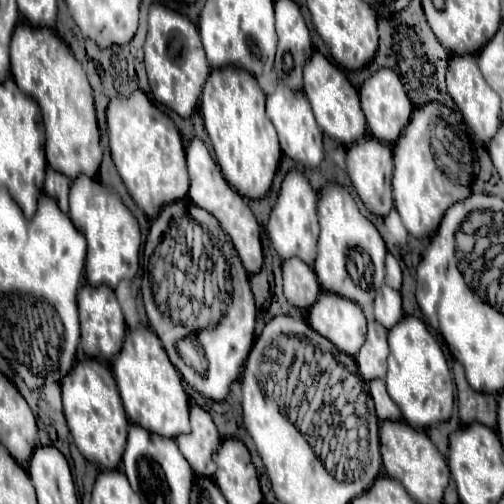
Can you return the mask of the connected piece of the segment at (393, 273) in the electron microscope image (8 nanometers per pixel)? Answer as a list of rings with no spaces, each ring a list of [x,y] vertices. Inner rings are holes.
[[[392,254],[386,256],[386,284],[394,290],[400,290],[400,284],[402,284],[402,272]]]

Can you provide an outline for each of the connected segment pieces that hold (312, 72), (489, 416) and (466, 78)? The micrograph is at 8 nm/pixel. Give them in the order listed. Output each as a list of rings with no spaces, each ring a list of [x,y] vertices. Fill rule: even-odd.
[[[314,52],[310,62],[304,70],[304,94],[312,106],[312,112],[316,116],[316,122],[320,130],[334,138],[336,142],[350,146],[366,136],[366,118],[362,118],[362,108],[358,106],[358,92],[356,88],[346,80],[346,76],[330,64],[320,52]]]
[[[458,362],[452,364],[454,372],[454,384],[456,384],[456,396],[458,396],[458,412],[460,412],[460,422],[464,426],[472,422],[480,422],[488,428],[496,428],[496,396],[494,394],[478,394],[470,390],[464,370]]]
[[[466,54],[466,58],[452,56],[450,70],[446,72],[446,84],[448,84],[448,94],[452,96],[454,104],[462,112],[464,122],[472,130],[474,138],[482,144],[488,144],[490,138],[494,138],[494,134],[500,128],[500,98],[498,94],[494,94],[494,90],[490,90],[490,86],[486,86],[486,82],[482,82],[476,56],[472,54]]]

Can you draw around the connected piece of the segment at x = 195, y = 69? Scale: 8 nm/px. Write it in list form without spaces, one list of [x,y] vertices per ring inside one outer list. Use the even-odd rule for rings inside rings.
[[[152,4],[148,10],[148,38],[144,44],[146,76],[154,94],[154,100],[172,108],[178,116],[188,118],[200,100],[202,86],[210,74],[210,64],[198,38],[198,26],[186,16],[162,6]]]

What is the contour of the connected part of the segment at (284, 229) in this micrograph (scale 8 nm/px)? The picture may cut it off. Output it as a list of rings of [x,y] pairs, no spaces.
[[[292,170],[286,174],[278,200],[272,208],[270,220],[266,224],[266,232],[272,240],[272,246],[280,258],[280,262],[286,262],[288,258],[300,258],[308,266],[314,266],[316,260],[316,242],[318,242],[318,220],[316,220],[316,194],[310,188],[308,178]]]

